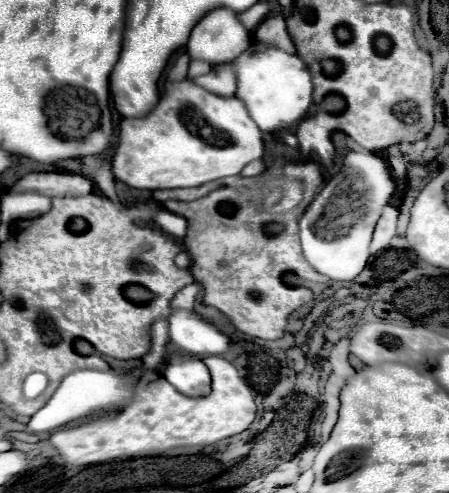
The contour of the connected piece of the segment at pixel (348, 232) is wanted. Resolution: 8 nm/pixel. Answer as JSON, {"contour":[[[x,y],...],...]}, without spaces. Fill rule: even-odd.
{"contour":[[[356,151],[348,153],[344,161],[346,163],[342,165],[342,169],[324,185],[324,189],[316,195],[316,199],[310,203],[304,217],[300,219],[300,241],[302,241],[302,251],[304,251],[306,261],[318,273],[330,277],[332,281],[352,281],[366,267],[366,263],[370,259],[368,245],[372,239],[372,231],[382,213],[382,207],[388,205],[388,201],[396,189],[386,161],[382,161],[374,155],[356,153]]]}

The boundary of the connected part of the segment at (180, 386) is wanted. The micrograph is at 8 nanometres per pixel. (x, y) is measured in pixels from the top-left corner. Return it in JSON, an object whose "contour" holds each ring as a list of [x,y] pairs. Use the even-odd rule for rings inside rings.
{"contour":[[[172,355],[164,377],[186,397],[204,397],[210,393],[210,373],[202,359],[192,355]]]}

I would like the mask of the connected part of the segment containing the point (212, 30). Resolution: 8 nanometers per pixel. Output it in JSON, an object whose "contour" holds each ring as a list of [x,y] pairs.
{"contour":[[[224,7],[208,13],[188,39],[188,55],[190,59],[206,61],[210,65],[220,65],[232,61],[242,51],[248,49],[252,37],[236,19],[236,13]]]}

